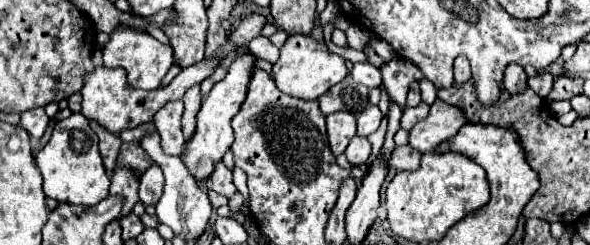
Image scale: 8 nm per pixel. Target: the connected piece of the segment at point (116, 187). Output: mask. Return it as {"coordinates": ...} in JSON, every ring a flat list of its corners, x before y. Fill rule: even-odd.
{"coordinates":[[117,167,115,169,115,173,111,177,111,191,109,193,125,195,121,217,127,215,133,209,133,205,139,201,137,187,139,187,139,179,137,179,135,169,129,169,129,167]]}

